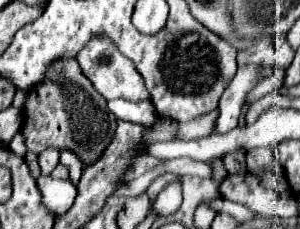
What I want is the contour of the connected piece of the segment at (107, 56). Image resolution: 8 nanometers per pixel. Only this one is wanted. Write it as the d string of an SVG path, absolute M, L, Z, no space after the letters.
M92 39L80 53L78 63L84 71L84 75L92 81L92 85L100 91L104 99L126 99L132 103L138 101L150 101L150 91L146 89L146 83L142 75L136 71L134 63L124 57L108 39Z

